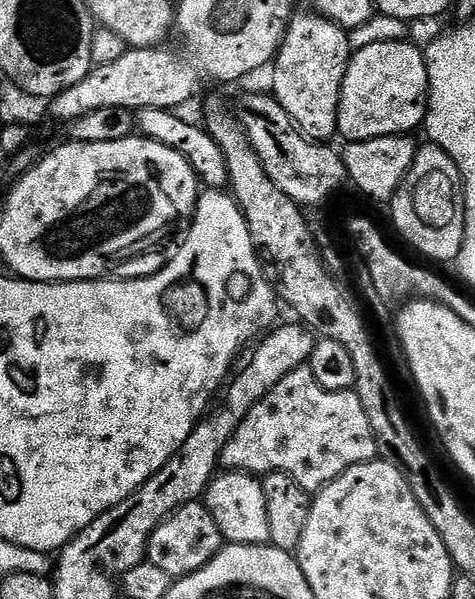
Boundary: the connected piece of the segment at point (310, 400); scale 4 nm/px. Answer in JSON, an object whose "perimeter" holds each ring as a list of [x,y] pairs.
{"perimeter":[[[288,375],[280,380],[275,388],[262,399],[258,400],[252,408],[246,410],[234,435],[222,450],[222,462],[233,469],[249,471],[257,475],[269,473],[283,473],[289,475],[296,486],[306,494],[315,495],[325,485],[339,478],[344,471],[352,467],[360,468],[369,465],[378,458],[376,449],[376,437],[373,435],[367,413],[360,403],[360,397],[353,391],[324,391],[315,381],[301,383],[297,391],[299,403],[281,403],[285,397],[285,391],[289,393],[293,379]]]}

